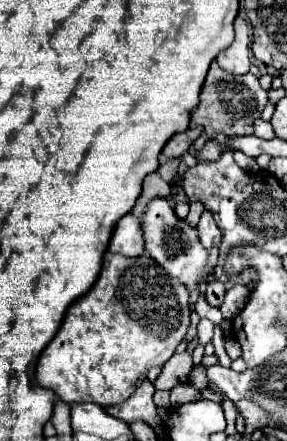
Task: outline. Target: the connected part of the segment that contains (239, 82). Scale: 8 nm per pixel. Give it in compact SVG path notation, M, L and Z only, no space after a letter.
M215 60L211 62L211 68L207 72L205 84L201 88L201 96L199 96L199 106L191 112L191 124L193 126L203 126L209 138L215 138L217 134L225 134L225 136L245 136L245 134L253 134L253 122L255 118L259 118L261 110L267 104L267 90L263 90L259 86L257 76L253 76L251 72L243 74L243 76L235 76L229 72L223 72L219 68L219 64L215 64Z

